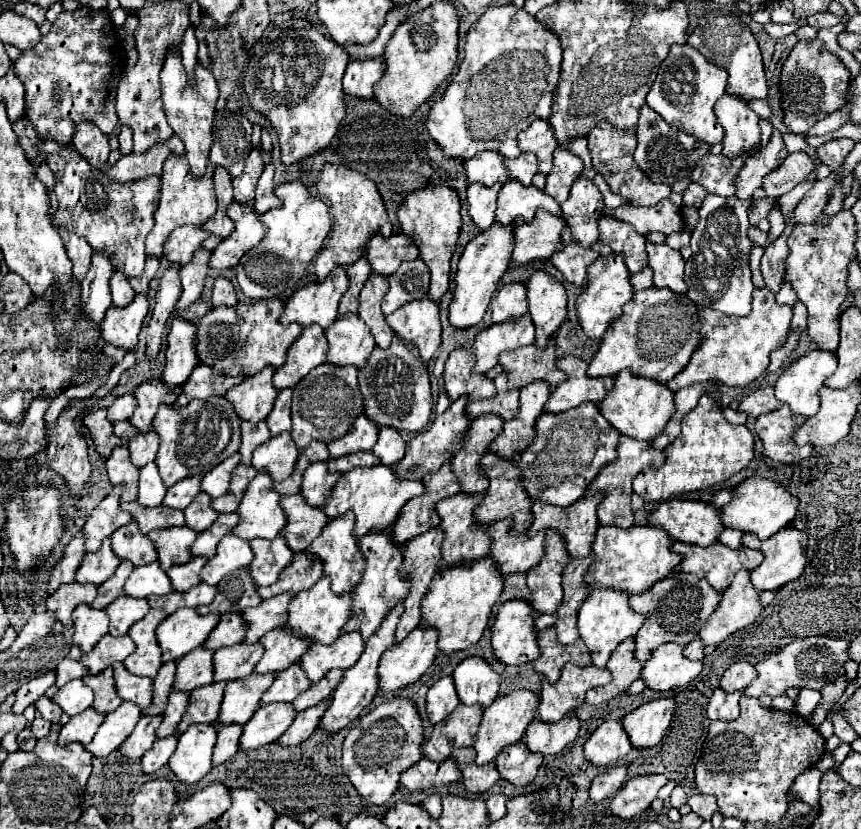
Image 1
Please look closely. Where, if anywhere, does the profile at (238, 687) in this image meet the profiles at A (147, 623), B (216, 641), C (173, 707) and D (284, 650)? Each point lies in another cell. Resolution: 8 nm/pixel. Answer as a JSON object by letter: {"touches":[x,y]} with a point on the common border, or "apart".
{"A":"apart","B":"apart","C":"apart","D":{"touches":[264,673]}}

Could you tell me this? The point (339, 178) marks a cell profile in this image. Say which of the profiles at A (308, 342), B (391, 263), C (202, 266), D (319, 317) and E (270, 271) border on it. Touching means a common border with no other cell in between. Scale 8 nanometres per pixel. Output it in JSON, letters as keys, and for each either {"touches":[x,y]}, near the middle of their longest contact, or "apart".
{"A":"apart","B":{"touches":[375,235]},"C":"apart","D":{"touches":[329,274]},"E":{"touches":[330,224]}}

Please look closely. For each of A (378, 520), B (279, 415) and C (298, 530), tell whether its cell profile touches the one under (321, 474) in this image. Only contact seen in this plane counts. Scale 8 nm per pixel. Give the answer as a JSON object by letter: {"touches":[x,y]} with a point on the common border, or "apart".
{"A":{"touches":[330,490]},"B":"apart","C":{"touches":[306,502]}}

